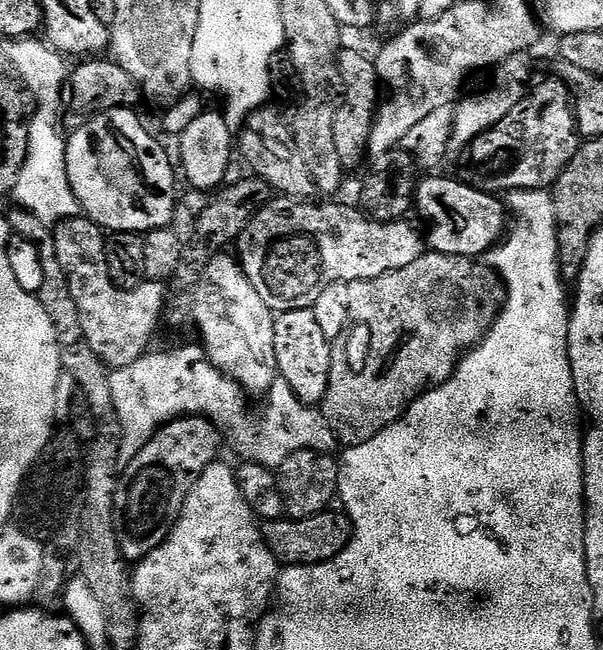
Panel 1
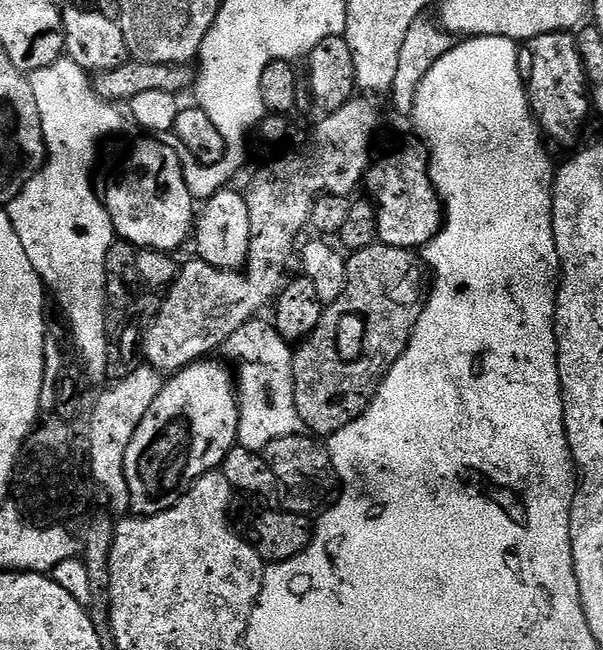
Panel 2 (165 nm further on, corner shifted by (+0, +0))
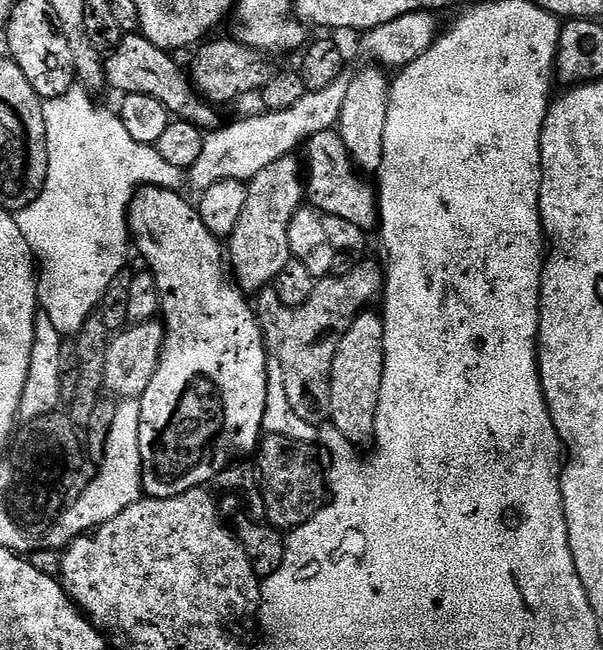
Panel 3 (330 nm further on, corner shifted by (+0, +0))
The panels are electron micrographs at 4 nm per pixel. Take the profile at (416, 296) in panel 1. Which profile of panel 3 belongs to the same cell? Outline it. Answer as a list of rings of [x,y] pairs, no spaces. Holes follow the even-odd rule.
[[[357,263],[357,266],[350,274],[342,274],[341,276],[328,275],[316,280],[314,290],[310,294],[310,298],[306,298],[306,302],[302,302],[302,306],[297,308],[288,308],[279,302],[273,303],[273,308],[269,312],[260,312],[258,319],[260,321],[260,331],[264,333],[264,342],[270,353],[271,359],[282,370],[282,382],[286,382],[286,398],[290,398],[290,406],[294,410],[294,414],[298,414],[298,418],[302,418],[306,422],[320,426],[329,419],[328,403],[330,402],[330,374],[332,366],[320,366],[318,364],[318,356],[320,350],[324,352],[324,342],[318,342],[318,332],[314,332],[314,314],[320,314],[318,306],[322,308],[330,308],[330,304],[336,302],[352,302],[360,298],[367,304],[371,305],[373,301],[384,291],[385,269],[380,268],[376,264]]]

